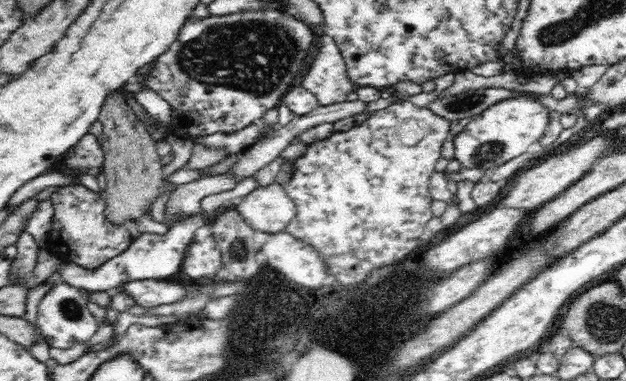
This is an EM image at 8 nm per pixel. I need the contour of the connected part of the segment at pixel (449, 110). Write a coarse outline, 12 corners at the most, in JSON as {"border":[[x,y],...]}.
{"border":[[468,89],[438,96],[428,109],[446,119],[470,118],[494,103],[532,94]]}

